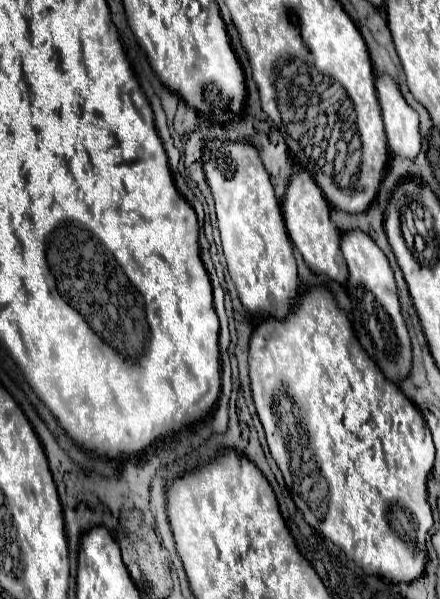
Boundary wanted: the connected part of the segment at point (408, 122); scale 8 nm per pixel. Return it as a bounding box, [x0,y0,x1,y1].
[376,74,420,160]

